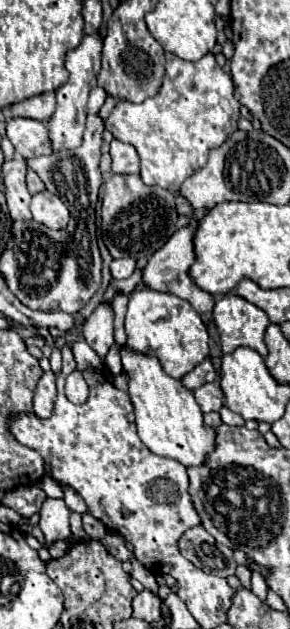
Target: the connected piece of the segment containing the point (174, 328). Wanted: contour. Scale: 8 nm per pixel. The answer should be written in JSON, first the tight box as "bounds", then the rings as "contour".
{"bounds":[124,289,208,379],"contour":[[[152,289],[134,291],[130,295],[124,329],[128,335],[126,349],[138,355],[156,357],[164,373],[174,379],[182,379],[208,357],[208,329],[198,313],[194,313],[194,307],[176,295],[158,293]]]}

